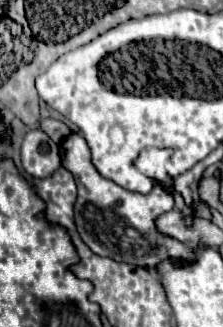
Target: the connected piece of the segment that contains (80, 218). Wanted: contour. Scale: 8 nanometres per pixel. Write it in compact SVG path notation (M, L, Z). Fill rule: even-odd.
M71 132L63 140L61 148L63 168L67 168L73 174L79 192L75 202L77 232L95 254L111 256L113 260L127 264L139 264L147 270L155 270L155 264L159 264L159 260L165 260L167 256L191 258L189 246L173 238L167 238L155 230L155 218L173 208L171 196L167 196L163 188L153 188L149 194L139 194L125 190L119 184L99 176L99 172L95 172L95 166L91 164L91 152L87 148L87 142L77 132Z

